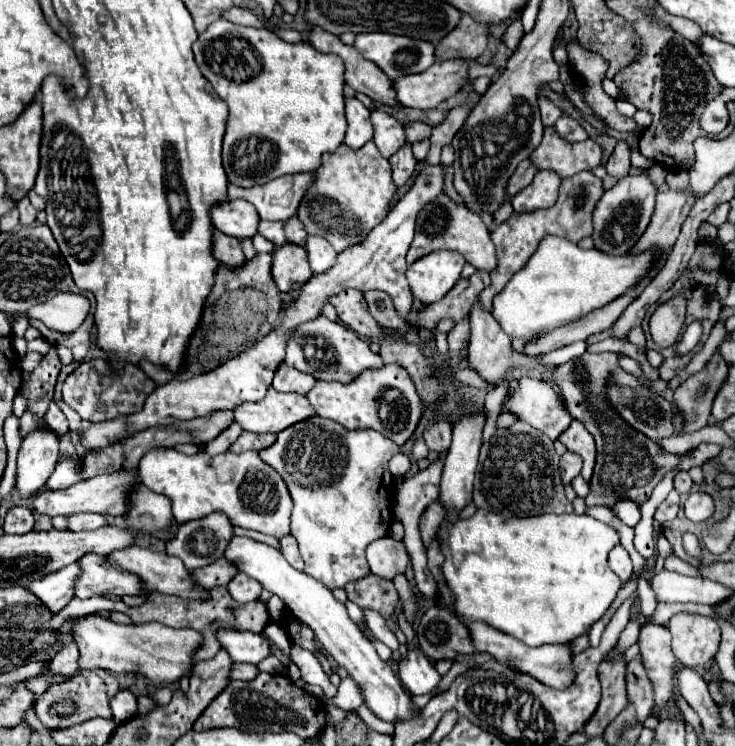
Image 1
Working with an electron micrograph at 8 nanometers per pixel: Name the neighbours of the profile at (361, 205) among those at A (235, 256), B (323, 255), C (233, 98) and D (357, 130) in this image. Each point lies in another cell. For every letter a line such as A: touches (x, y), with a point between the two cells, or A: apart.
A: apart
B: touches (327, 242)
C: touches (328, 152)
D: touches (357, 148)

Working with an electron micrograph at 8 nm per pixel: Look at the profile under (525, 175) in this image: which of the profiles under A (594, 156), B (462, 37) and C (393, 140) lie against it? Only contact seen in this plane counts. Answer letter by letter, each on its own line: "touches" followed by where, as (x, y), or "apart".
A: touches (534, 163)
B: apart
C: apart

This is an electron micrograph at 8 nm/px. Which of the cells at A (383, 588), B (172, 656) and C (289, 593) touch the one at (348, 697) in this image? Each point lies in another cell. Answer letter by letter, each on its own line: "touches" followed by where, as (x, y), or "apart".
A: apart
B: apart
C: touches (357, 685)

